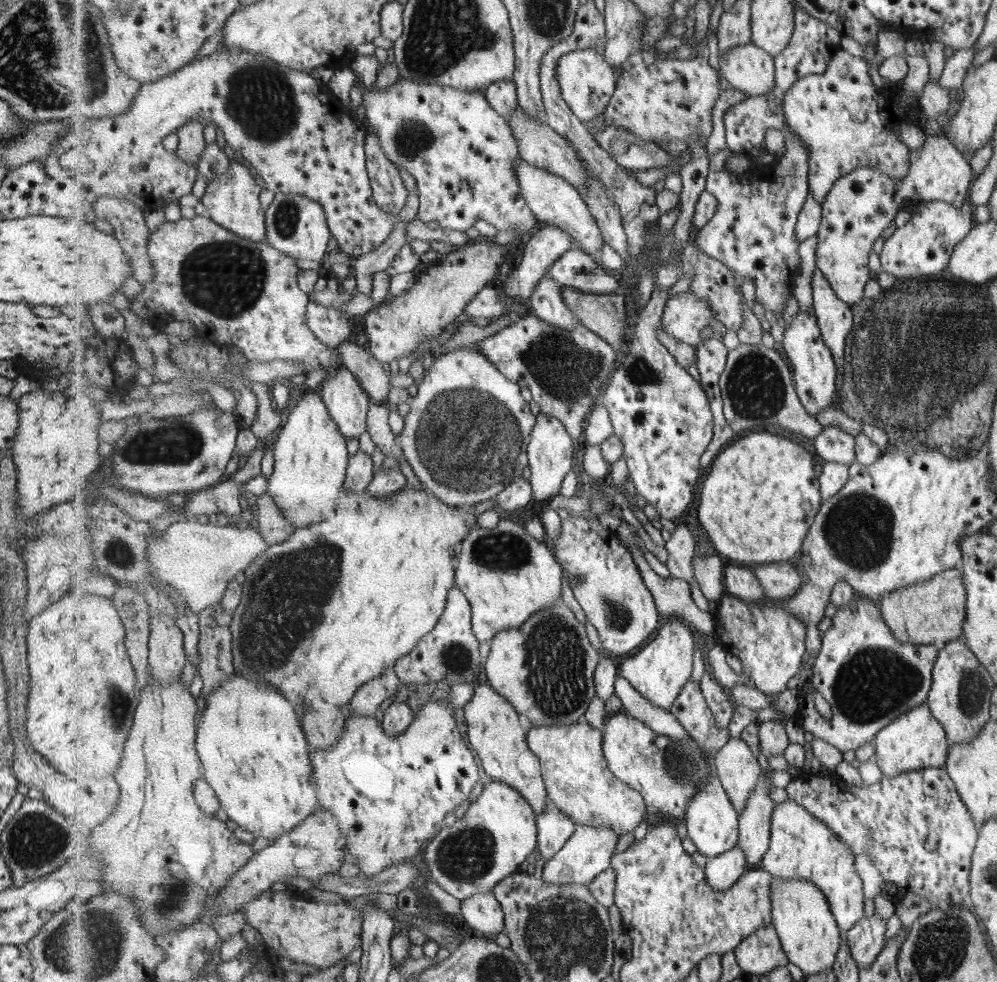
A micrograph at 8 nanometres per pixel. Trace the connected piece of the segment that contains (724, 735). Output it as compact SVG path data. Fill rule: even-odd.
M689 679L670 710L677 720L707 753L717 753L732 738L731 730L717 726L715 714L709 708L699 685Z

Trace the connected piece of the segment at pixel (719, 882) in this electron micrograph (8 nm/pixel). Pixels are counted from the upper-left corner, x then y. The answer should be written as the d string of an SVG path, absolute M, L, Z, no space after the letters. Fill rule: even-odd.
M738 845L721 854L717 858L709 858L705 865L708 883L720 891L729 890L734 882L737 882L747 871L745 852L741 852Z

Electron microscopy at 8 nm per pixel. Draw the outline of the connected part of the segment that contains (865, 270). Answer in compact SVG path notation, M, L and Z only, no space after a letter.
M925 135L921 149L911 151L909 164L909 174L905 178L891 178L880 168L860 166L847 176L839 178L821 204L815 268L820 268L825 273L843 302L856 305L864 299L865 286L872 280L872 271L869 269L871 248L879 240L883 230L895 220L895 216L901 210L911 208L912 198L917 198L918 201L940 200L956 207L967 200L968 189L973 181L971 167L965 156L945 135Z

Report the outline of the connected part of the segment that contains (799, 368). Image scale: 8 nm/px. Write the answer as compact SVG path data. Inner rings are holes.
M799 308L783 335L782 344L791 361L797 396L816 420L818 412L833 404L837 392L837 364L833 360L832 350L823 338L816 311L808 313Z

